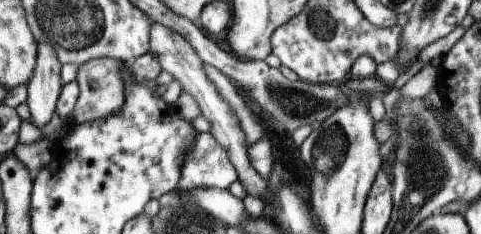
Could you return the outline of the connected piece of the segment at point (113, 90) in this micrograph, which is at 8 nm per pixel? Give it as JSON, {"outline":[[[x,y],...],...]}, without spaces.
{"outline":[[[98,58],[77,65],[75,80],[79,89],[78,99],[70,113],[71,123],[84,123],[106,117],[120,109],[123,102],[123,81],[119,69],[120,61],[112,58]]]}

